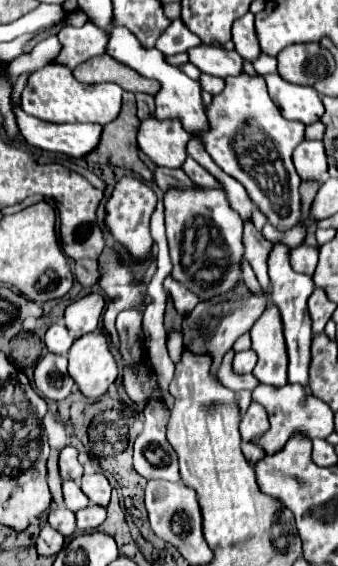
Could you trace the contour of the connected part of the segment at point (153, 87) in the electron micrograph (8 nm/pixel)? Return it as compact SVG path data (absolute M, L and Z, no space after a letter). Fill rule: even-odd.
M97 55L91 57L89 61L81 63L79 67L73 69L75 79L83 81L83 83L101 83L101 81L113 81L119 87L123 87L125 91L131 93L151 93L155 95L159 91L159 83L145 79L141 75L137 75L135 71L131 71L129 67L117 63L113 57L109 55Z

